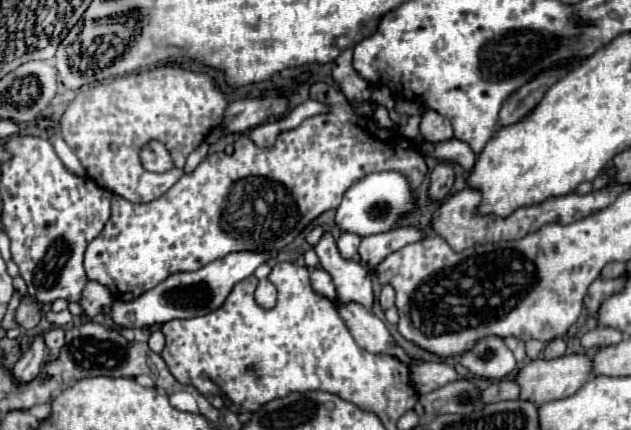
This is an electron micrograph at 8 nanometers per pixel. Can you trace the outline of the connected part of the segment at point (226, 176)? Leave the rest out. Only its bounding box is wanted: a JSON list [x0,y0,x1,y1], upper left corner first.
[84,83,428,301]

